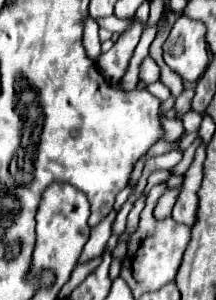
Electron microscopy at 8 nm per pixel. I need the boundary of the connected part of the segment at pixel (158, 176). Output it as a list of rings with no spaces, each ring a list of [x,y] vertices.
[[[170,169],[157,170],[151,173],[151,175],[148,178],[147,185],[143,191],[143,195],[147,196],[153,186],[166,181],[166,179],[168,179],[168,177],[171,176],[172,174]]]

